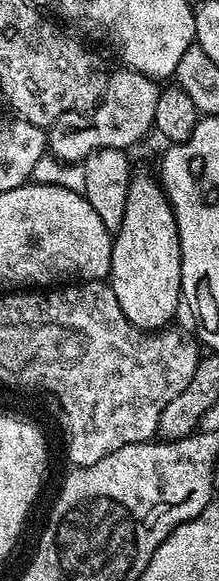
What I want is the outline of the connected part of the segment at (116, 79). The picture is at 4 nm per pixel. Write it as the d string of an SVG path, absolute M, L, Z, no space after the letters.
M121 70L109 72L102 100L89 112L88 117L77 111L69 111L48 128L48 151L55 159L64 163L81 164L100 149L126 151L146 134L151 134L156 117L159 84L136 70Z

